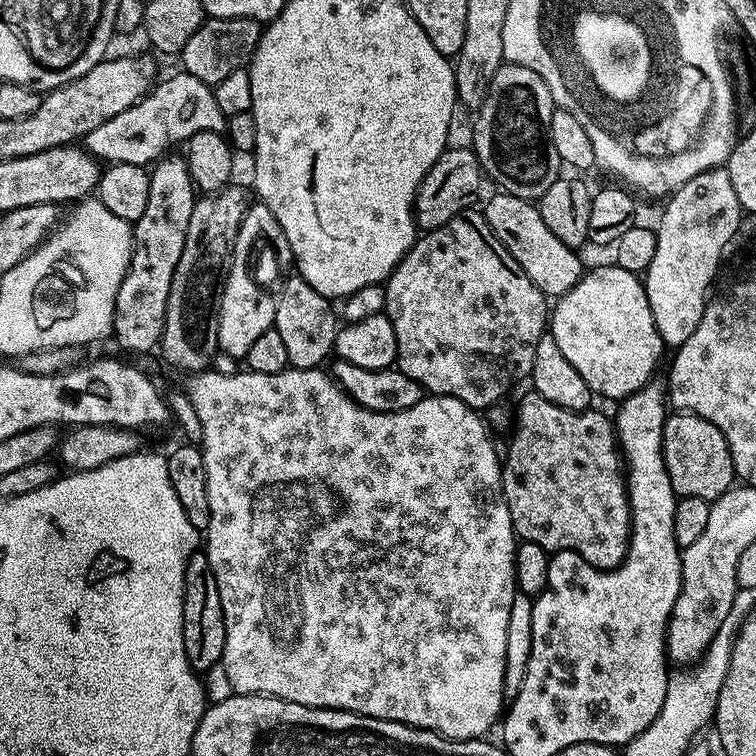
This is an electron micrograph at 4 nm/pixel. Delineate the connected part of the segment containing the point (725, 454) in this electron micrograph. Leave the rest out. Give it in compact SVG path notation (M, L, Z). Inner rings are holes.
M673 411L664 421L662 454L666 474L670 474L670 486L677 497L689 496L713 502L733 487L734 469L728 443L722 430L706 418L692 412Z

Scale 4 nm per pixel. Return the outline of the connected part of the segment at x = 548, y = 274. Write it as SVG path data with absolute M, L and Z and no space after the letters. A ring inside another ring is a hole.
M508 193L494 194L486 206L483 205L482 211L495 236L510 250L511 256L526 276L538 286L540 292L550 298L559 298L569 292L584 273L584 266L578 258L579 253L565 246L550 232L539 207L533 201Z

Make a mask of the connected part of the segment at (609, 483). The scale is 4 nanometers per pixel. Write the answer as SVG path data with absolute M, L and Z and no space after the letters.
M528 390L516 408L516 429L513 430L512 441L508 444L508 457L505 455L502 460L502 479L504 497L510 510L512 526L516 529L516 535L521 541L534 542L550 554L553 552L576 552L587 564L607 570L618 567L628 553L628 535L632 533L632 515L628 505L626 476L622 471L622 453L616 438L616 425L609 417L607 420L602 413L592 411L575 412L569 408L554 406L554 402L546 402L546 398L542 398L534 390Z

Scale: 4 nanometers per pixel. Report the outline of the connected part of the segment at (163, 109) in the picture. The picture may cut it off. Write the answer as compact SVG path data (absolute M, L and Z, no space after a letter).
M177 70L173 76L162 80L147 96L130 106L130 110L114 114L110 122L102 122L102 126L90 130L90 134L84 136L83 147L91 156L108 164L148 166L161 159L171 149L168 148L171 144L183 145L194 134L227 133L228 117L222 114L222 110L218 110L215 91L209 85L183 70Z

